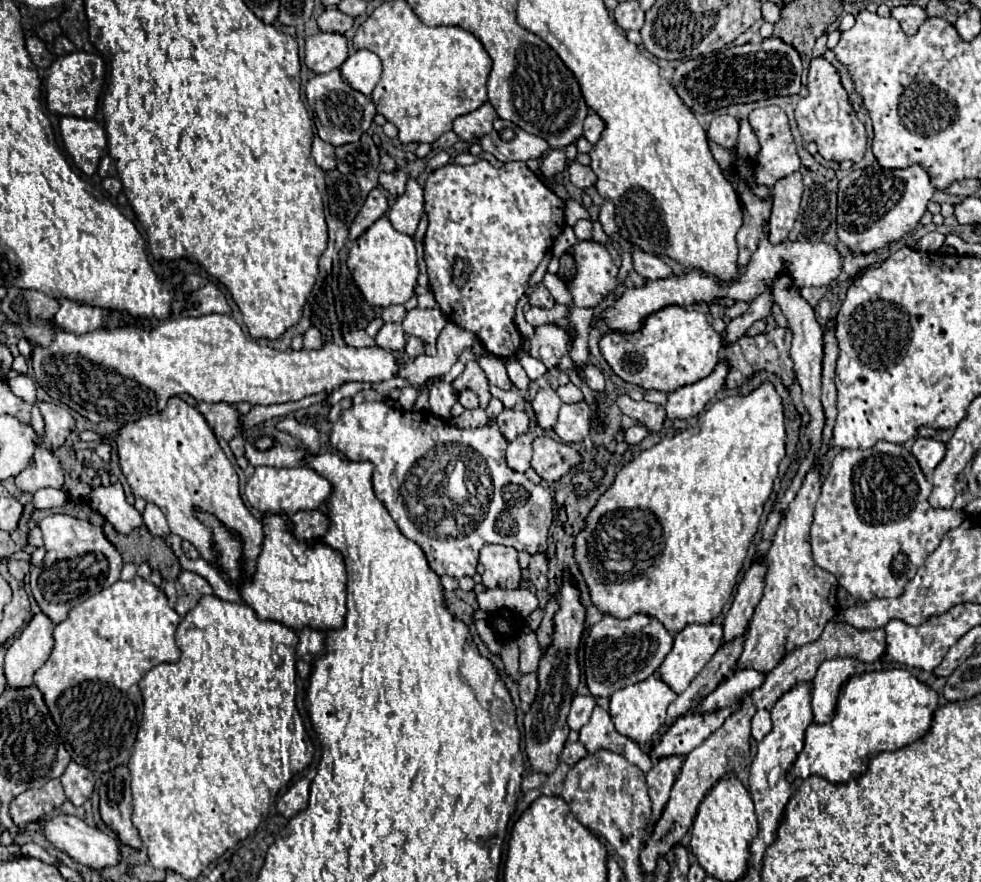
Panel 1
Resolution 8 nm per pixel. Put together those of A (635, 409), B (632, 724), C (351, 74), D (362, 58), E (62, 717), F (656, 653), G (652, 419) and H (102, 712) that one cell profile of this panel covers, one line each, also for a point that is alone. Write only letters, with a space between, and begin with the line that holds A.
A G
B
C D
E H
F

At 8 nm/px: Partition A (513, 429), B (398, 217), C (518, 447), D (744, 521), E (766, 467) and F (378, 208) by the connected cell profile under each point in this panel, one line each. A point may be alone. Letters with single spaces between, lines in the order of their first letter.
A
B
C
D E
F

